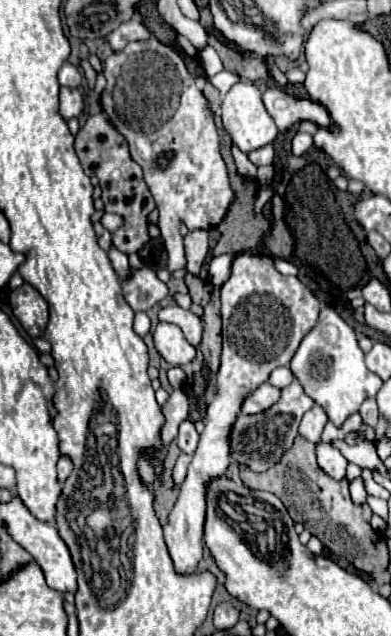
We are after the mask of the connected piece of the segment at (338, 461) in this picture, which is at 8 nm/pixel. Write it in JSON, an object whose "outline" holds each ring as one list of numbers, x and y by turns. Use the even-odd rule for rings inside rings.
{"outline":[[318,443,316,445,316,455,318,455,318,465,320,469,324,469,324,473,328,473,328,477,340,481,346,475,346,457,332,445,328,443]]}

